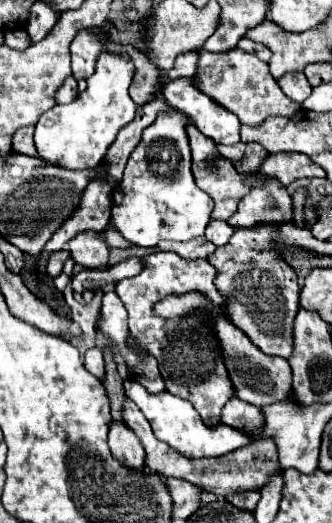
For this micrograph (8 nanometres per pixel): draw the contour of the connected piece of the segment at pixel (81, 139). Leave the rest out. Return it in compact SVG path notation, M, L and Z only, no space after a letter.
M102 50L94 74L86 80L88 88L74 102L54 106L40 116L34 132L38 158L68 170L90 170L90 162L102 162L118 130L134 118L134 102L128 94L132 76L134 64L129 57Z

